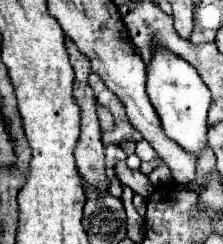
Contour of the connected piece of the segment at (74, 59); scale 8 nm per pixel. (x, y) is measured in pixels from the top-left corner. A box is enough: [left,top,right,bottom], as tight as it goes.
[66,40,108,194]

